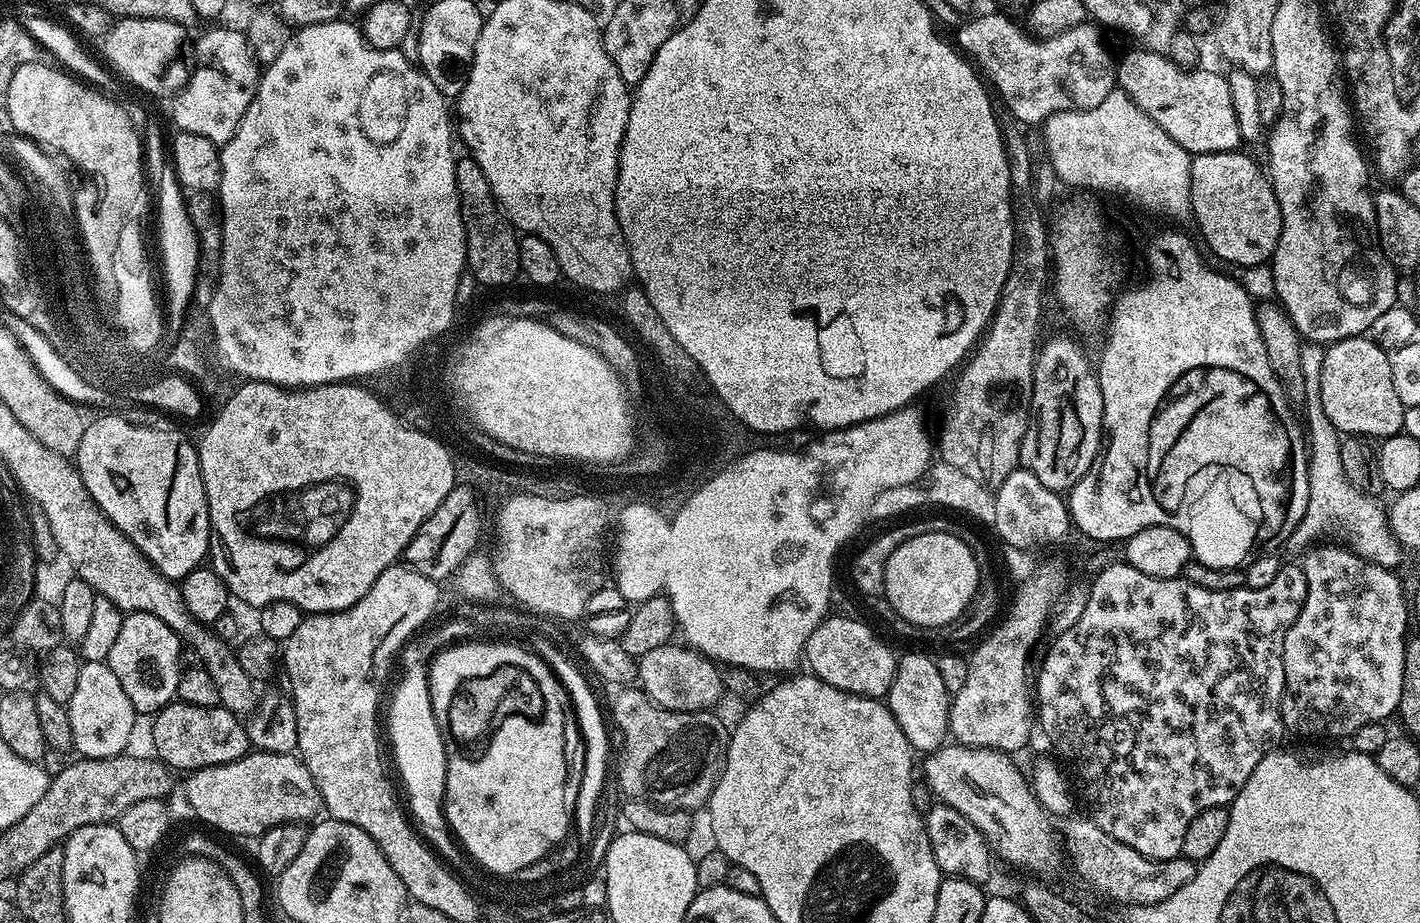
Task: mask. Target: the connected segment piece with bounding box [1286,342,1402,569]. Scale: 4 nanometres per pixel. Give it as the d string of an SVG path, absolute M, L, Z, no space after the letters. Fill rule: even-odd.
M1304 342L1301 343L1300 350L1302 375L1306 381L1306 400L1302 409L1302 420L1306 425L1308 505L1304 511L1304 517L1286 541L1286 548L1297 554L1303 553L1313 543L1312 524L1330 520L1352 536L1350 544L1357 554L1365 556L1375 564L1381 564L1384 568L1395 569L1402 555L1402 549L1389 529L1387 511L1383 507L1380 509L1373 497L1359 492L1347 481L1342 468L1342 446L1340 445L1342 434L1334 426L1334 422L1330 422L1326 410L1322 410L1322 362L1326 351L1325 345Z

